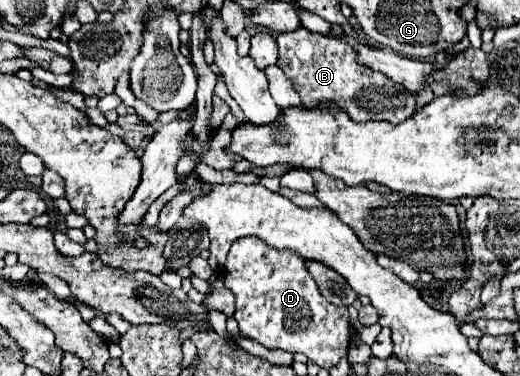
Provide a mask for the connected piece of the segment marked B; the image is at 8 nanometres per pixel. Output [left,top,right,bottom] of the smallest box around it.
[277,28,417,122]

